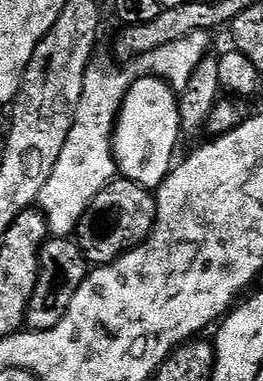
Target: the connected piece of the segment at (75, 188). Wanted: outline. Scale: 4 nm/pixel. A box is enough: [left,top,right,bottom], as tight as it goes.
[37,32,209,238]

